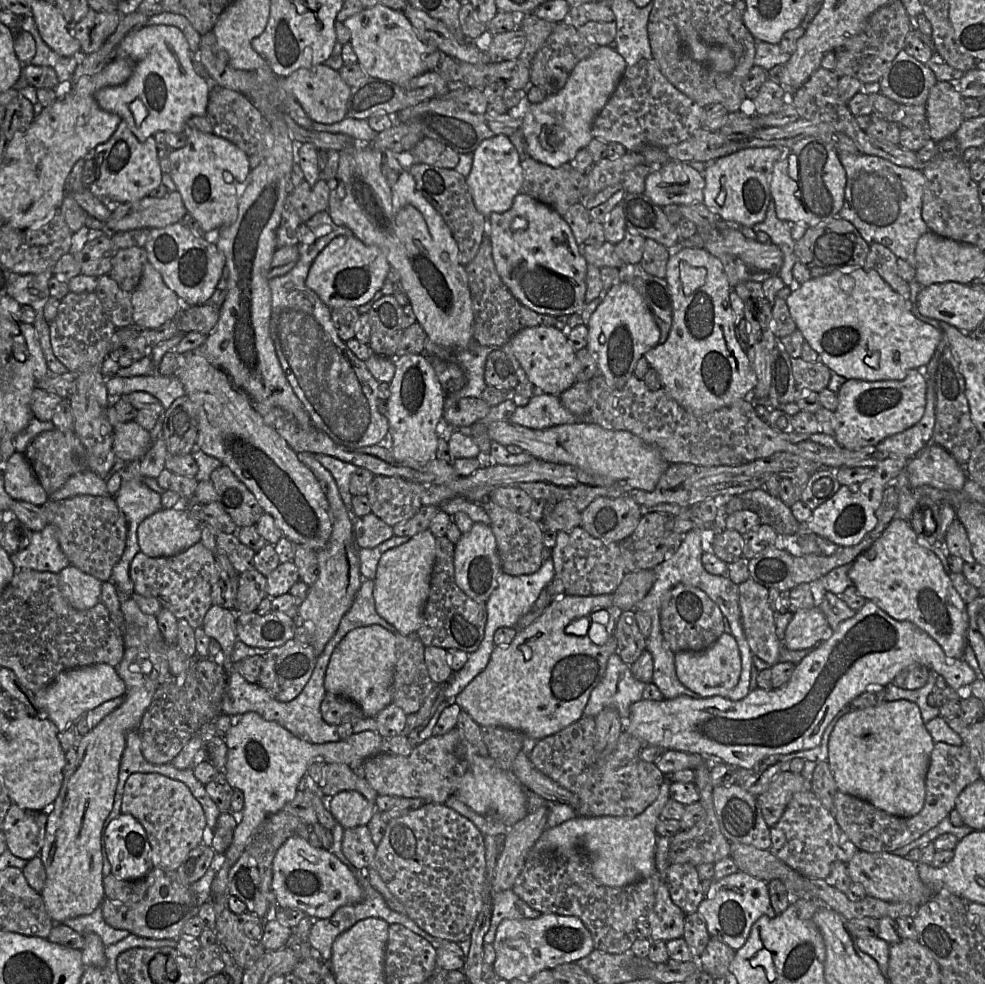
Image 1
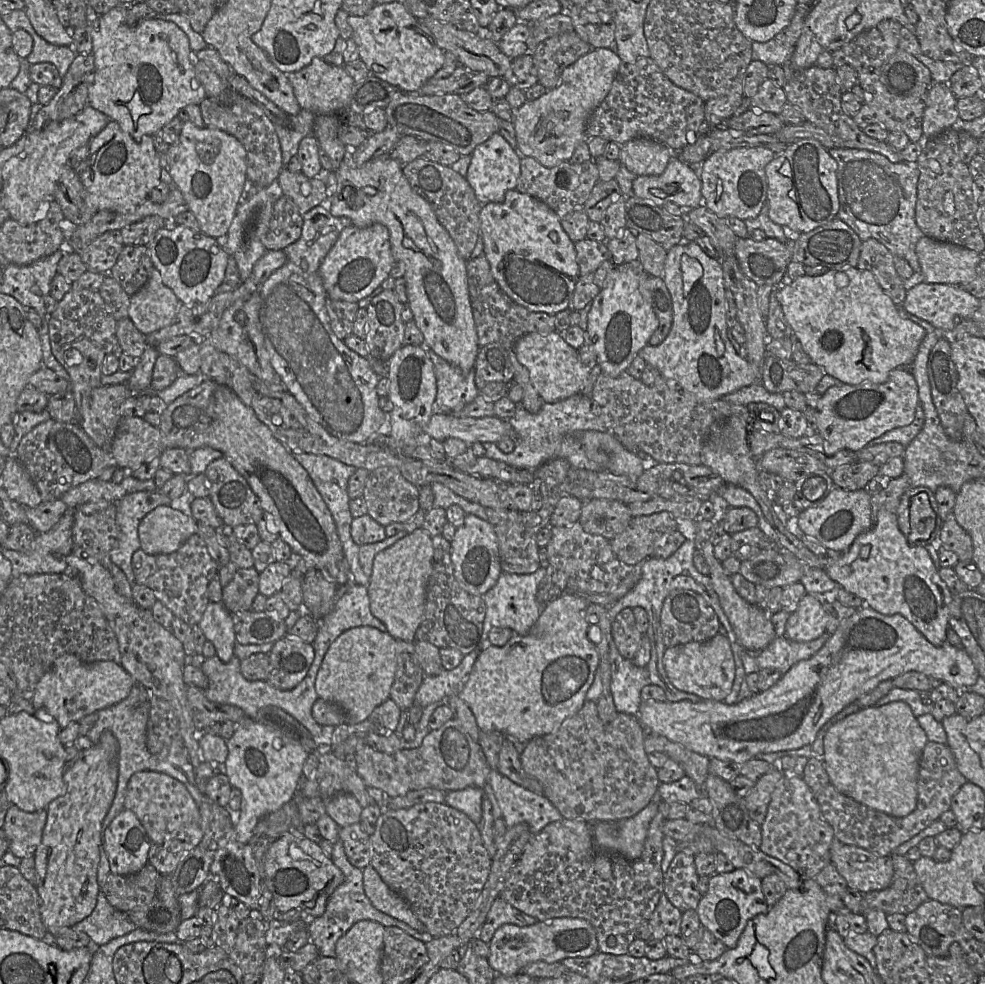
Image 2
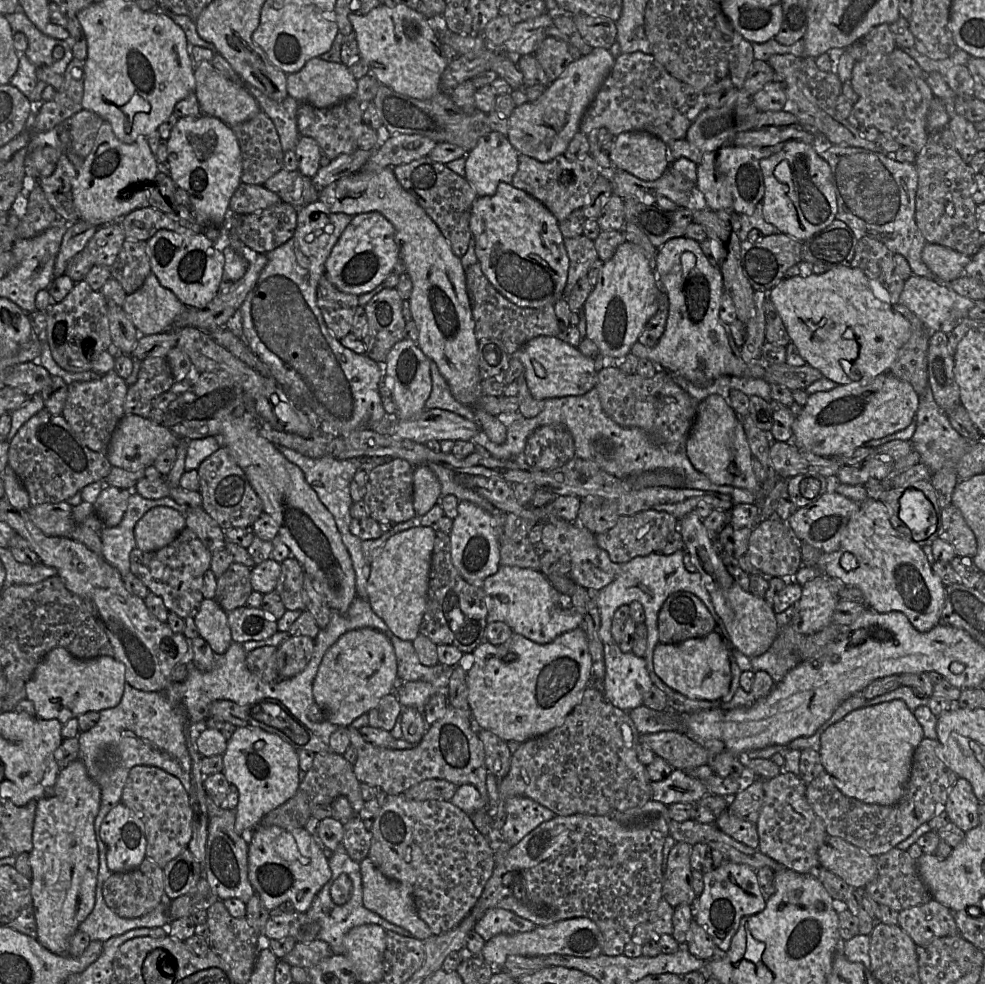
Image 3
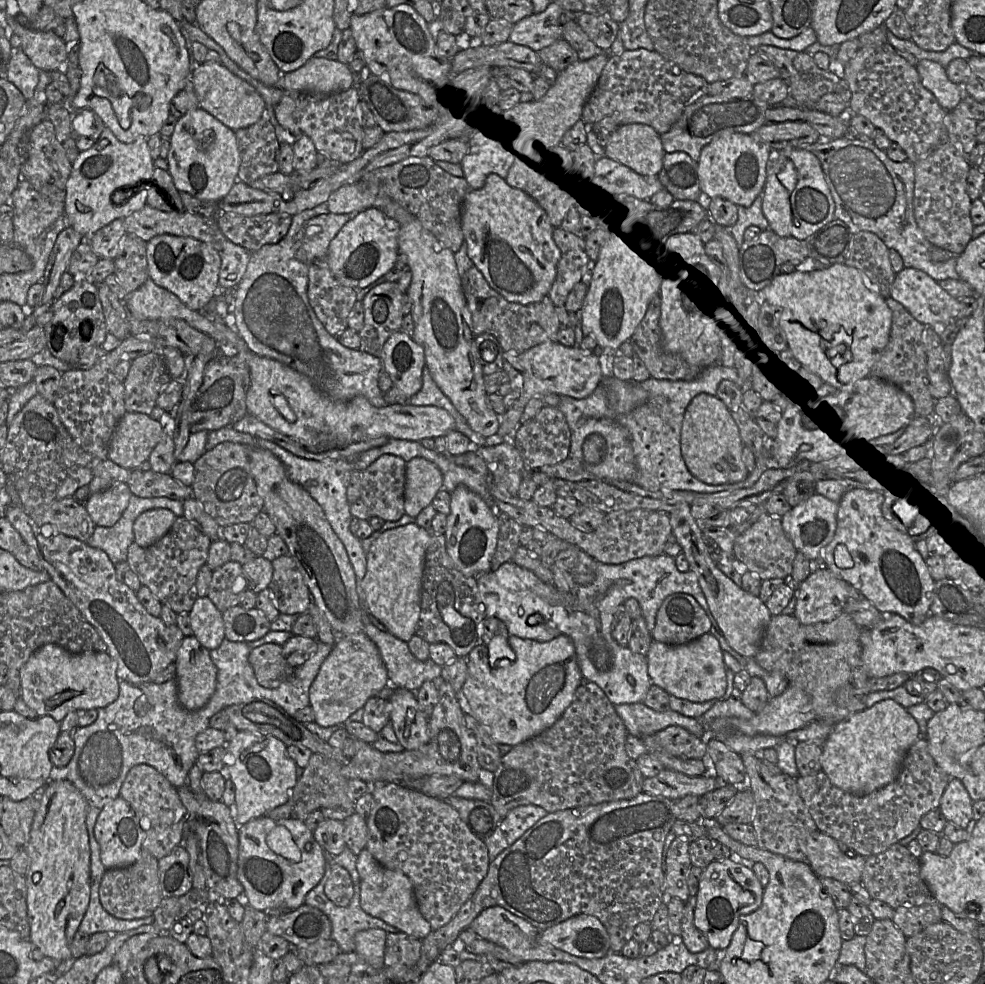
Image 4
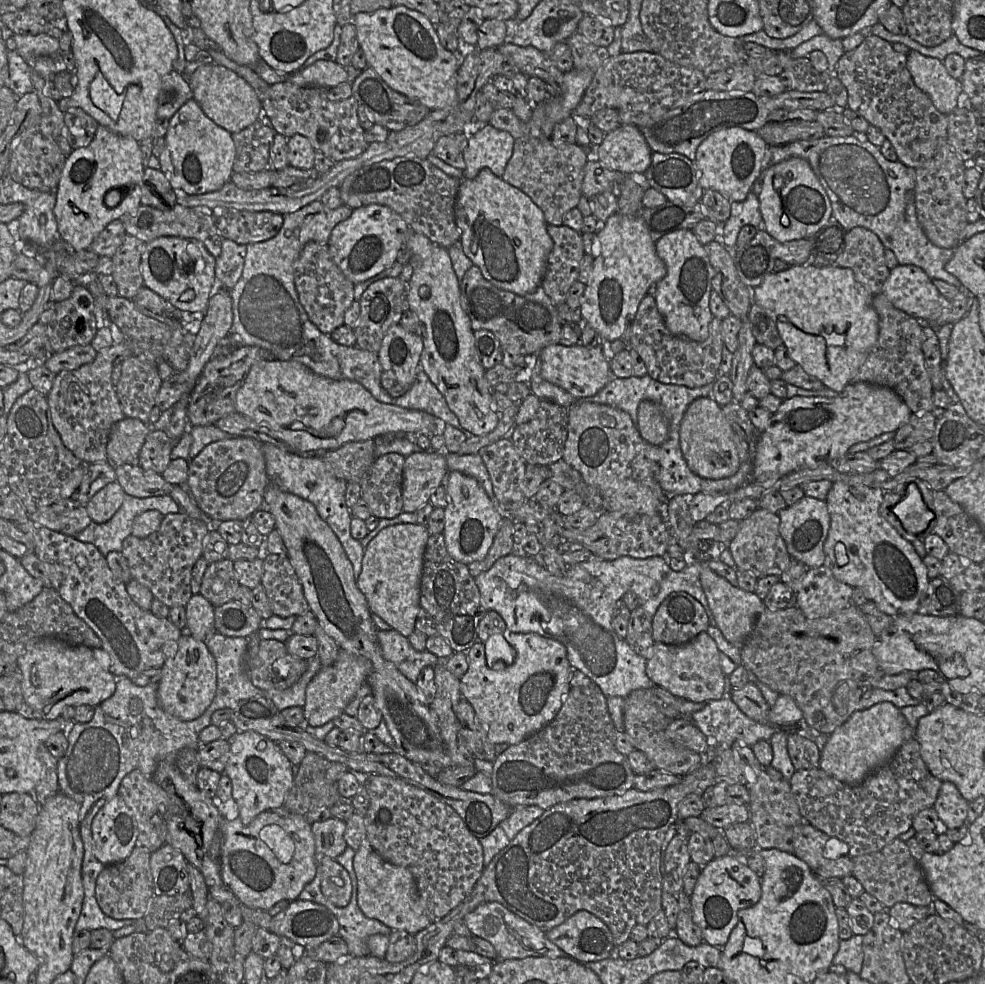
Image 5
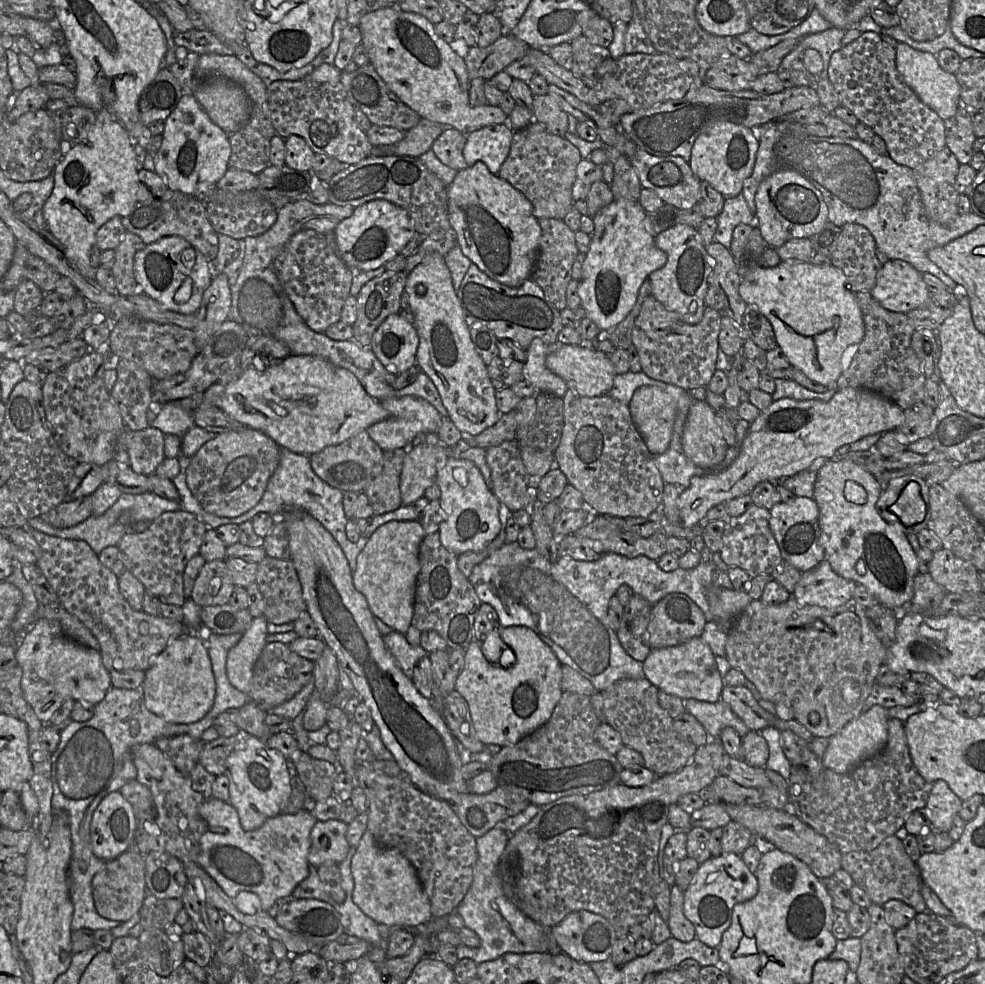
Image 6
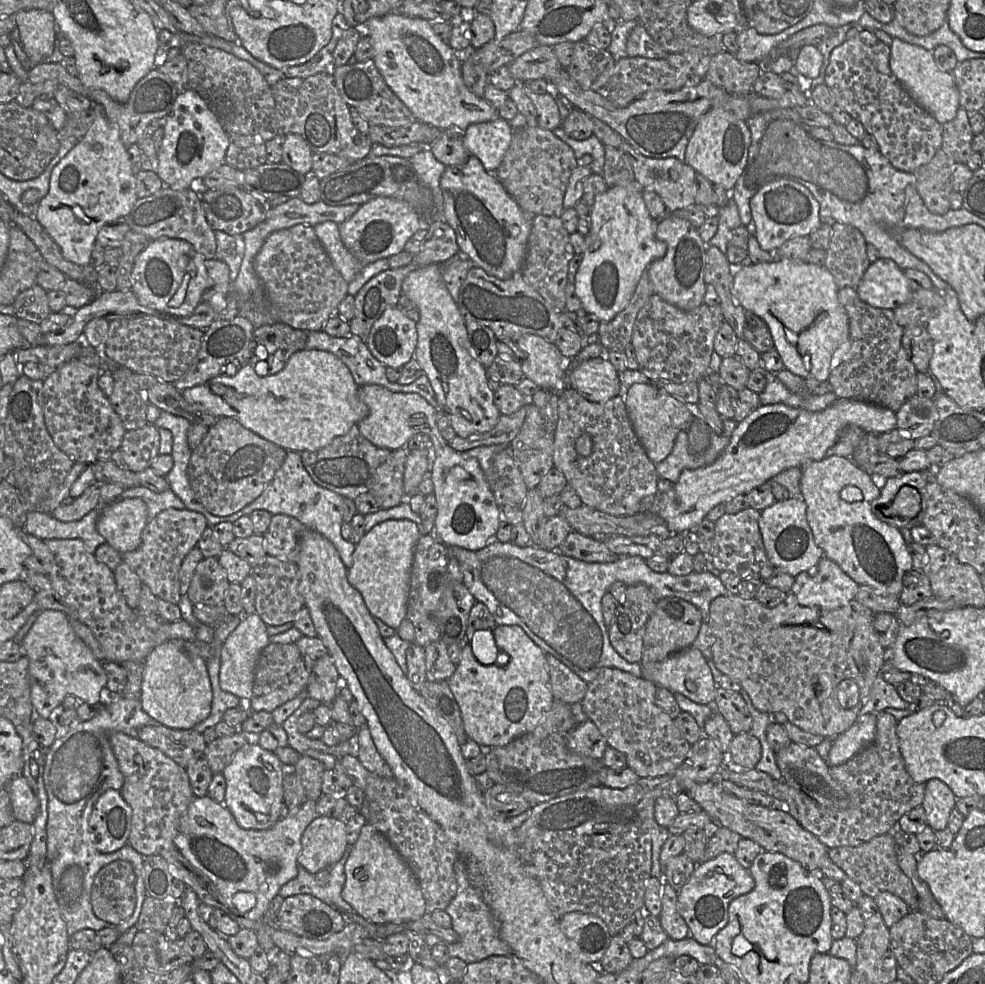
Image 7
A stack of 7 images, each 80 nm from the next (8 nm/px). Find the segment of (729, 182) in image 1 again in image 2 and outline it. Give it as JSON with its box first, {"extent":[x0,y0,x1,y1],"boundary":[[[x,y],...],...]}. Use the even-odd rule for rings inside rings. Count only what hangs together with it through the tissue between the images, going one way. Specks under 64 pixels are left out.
{"extent":[701,147,776,220],"boundary":[[[741,147],[711,153],[701,163],[702,203],[719,217],[733,216],[741,220],[758,216],[767,200],[765,166],[776,154],[765,147]]]}

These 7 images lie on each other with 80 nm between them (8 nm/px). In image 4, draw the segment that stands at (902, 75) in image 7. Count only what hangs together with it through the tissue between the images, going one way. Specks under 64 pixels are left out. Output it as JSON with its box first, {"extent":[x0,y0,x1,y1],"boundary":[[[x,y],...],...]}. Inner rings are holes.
{"extent":[915,60,964,111],"boundary":[[[918,60],[915,68],[922,85],[935,96],[944,110],[951,111],[959,105],[964,97],[964,87],[951,82],[941,64],[931,60]]]}

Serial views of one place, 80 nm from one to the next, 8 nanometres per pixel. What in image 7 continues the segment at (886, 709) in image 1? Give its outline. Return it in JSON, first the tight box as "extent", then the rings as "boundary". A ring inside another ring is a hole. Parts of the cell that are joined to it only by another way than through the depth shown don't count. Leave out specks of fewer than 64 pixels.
{"extent":[827,714,877,766],"boundary":[[[877,714],[858,715],[857,720],[849,729],[833,739],[827,760],[830,766],[849,761],[874,741]]]}

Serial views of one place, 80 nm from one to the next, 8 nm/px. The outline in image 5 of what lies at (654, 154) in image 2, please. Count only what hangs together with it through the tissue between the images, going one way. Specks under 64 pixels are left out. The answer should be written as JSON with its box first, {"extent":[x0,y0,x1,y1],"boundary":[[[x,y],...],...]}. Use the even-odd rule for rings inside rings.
{"extent":[596,125,652,175],"boundary":[[[620,125],[605,134],[596,152],[607,168],[628,175],[643,174],[651,164],[652,150],[634,125]]]}

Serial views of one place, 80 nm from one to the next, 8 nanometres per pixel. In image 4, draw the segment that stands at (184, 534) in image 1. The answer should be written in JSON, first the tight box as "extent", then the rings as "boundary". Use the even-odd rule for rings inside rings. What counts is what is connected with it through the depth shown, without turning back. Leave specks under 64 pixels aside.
{"extent":[133,508,176,547],"boundary":[[[166,508],[141,513],[133,524],[134,542],[141,547],[153,545],[170,530],[176,517]]]}

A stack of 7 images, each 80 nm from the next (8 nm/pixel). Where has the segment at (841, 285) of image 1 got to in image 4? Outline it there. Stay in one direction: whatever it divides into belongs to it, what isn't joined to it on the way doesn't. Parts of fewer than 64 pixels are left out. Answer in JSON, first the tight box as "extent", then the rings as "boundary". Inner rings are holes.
{"extent":[762,264,892,390],"boundary":[[[832,264],[822,270],[795,269],[788,274],[779,274],[762,291],[766,301],[778,311],[780,327],[799,365],[816,373],[823,382],[833,385],[835,390],[847,389],[856,381],[870,376],[873,365],[889,342],[892,311],[885,298],[864,284],[858,269],[845,264]]]}

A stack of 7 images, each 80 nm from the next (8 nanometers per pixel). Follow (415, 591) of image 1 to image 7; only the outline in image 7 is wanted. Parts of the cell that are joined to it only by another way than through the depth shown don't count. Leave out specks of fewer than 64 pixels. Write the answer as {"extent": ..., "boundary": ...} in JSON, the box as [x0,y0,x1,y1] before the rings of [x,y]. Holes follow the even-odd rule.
{"extent":[348,520,420,630],"boundary":[[[411,520],[383,521],[356,544],[353,565],[348,569],[348,581],[361,593],[370,613],[395,630],[407,617],[414,551],[420,536],[419,526]]]}

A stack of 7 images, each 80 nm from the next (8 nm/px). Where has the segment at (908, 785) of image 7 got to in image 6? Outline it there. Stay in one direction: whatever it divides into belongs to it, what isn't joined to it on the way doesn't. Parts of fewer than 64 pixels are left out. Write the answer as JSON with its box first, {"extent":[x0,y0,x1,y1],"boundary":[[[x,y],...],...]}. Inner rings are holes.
{"extent":[766,718,933,854],"boundary":[[[897,718],[888,720],[888,739],[884,750],[857,765],[850,772],[838,774],[824,769],[819,775],[810,775],[803,767],[793,767],[788,780],[779,773],[766,769],[772,785],[787,790],[789,809],[804,823],[835,843],[842,854],[851,851],[871,851],[880,843],[904,827],[905,820],[912,812],[927,804],[933,783],[927,782],[913,765],[904,724]]]}

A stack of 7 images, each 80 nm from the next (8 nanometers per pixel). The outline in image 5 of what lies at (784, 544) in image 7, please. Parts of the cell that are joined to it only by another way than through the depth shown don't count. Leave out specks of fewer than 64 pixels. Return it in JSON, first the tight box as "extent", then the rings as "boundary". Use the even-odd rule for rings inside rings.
{"extent":[778,496,830,568],"boundary":[[[804,496],[792,506],[781,510],[778,516],[779,532],[792,559],[802,562],[807,568],[822,566],[825,562],[823,545],[830,528],[830,515],[826,502]]]}

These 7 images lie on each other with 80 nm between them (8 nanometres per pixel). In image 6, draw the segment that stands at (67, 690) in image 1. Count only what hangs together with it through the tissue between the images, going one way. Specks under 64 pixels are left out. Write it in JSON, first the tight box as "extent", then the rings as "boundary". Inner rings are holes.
{"extent":[16,619,112,723],"boundary":[[[36,619],[16,651],[16,660],[22,668],[24,697],[43,723],[51,721],[67,698],[97,705],[112,687],[110,672],[103,664],[101,652],[69,638],[56,620]]]}

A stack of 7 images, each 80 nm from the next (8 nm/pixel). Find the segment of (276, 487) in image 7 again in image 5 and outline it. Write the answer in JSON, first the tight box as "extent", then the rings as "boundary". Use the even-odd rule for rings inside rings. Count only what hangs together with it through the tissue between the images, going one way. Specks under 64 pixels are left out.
{"extent":[261,442,365,579],"boundary":[[[267,442],[261,443],[261,449],[265,457],[266,472],[270,483],[314,504],[320,517],[331,527],[341,542],[353,565],[354,577],[357,579],[362,571],[365,548],[351,535],[350,526],[353,516],[345,501],[348,482],[336,477],[321,456],[298,455]]]}

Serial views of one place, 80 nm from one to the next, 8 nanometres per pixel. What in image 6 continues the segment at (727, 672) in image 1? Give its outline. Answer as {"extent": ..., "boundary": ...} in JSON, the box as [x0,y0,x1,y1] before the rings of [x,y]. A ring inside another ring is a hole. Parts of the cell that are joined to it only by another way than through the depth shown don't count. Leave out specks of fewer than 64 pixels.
{"extent":[643,637,725,702],"boundary":[[[694,637],[681,645],[652,649],[643,661],[643,671],[645,678],[659,690],[681,699],[718,702],[721,700],[721,692],[725,686],[714,653],[700,637]]]}

